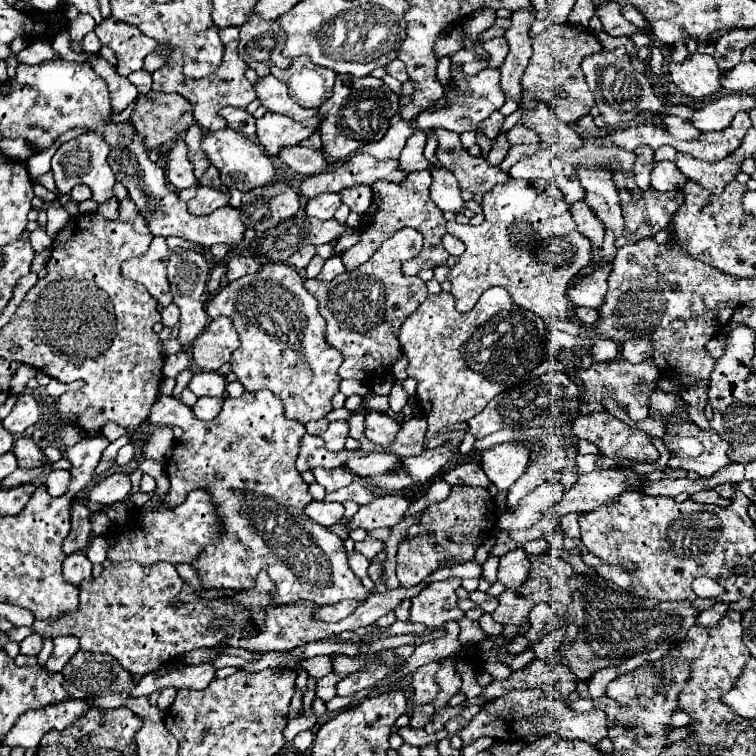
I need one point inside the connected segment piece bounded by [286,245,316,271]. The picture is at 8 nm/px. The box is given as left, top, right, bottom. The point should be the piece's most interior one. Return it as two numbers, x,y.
301,258

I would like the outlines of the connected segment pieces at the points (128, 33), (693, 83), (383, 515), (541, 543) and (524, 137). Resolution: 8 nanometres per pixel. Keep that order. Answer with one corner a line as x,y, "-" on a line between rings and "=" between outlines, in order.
112,17
96,25
94,33
102,45
108,45
116,53
116,71
122,77
142,69
142,59
156,49
156,41
144,37
138,27
116,23
=
694,53
682,63
668,63
668,75
676,87
694,97
704,99
720,89
720,69
710,55
=
384,495
376,497
374,501
360,506
354,519
350,521
350,529
380,529
380,527
394,527
402,521
406,509
410,507
410,501
400,495
=
540,537
540,539
536,539
536,541
526,541
526,543
522,543
520,547
522,547
526,553
544,553
544,551
548,551
548,543
546,543
544,537
=
514,125
510,131
508,131
508,143
514,147
514,145
528,145
528,143
540,143
540,137
528,129
528,127
522,127
522,125

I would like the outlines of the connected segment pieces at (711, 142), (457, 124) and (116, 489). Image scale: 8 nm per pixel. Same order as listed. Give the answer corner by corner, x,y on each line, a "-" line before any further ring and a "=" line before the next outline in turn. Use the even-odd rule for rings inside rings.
740,111
734,115
732,123
722,129
722,131
712,131
712,133
700,133
698,137
690,139
690,141
672,141
672,147
676,147
678,151
686,151
696,159
704,159
704,161
720,161
726,155
730,155
732,151
736,151
736,147
740,147
742,137
746,135
746,131
752,127
748,113
=
452,67
452,75
454,75
454,91
456,91
456,97
448,97
448,105
440,111
434,111
434,113
420,113
416,123
422,131
430,131
430,129
448,129
448,131
454,131
454,133
464,133
464,131
474,131
478,129
478,125
494,111
498,111
506,97
500,89
500,69
496,67
488,67
484,71
480,71
478,75
472,75
468,77
462,69
454,69
-
464,93
470,93
470,95
464,95
=
114,473
106,479
102,479
90,493
88,499
102,503
102,505
112,505
118,501
124,501
126,495
132,489
132,481
126,473

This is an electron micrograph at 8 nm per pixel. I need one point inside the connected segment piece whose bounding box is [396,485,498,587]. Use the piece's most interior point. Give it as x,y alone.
452,529

